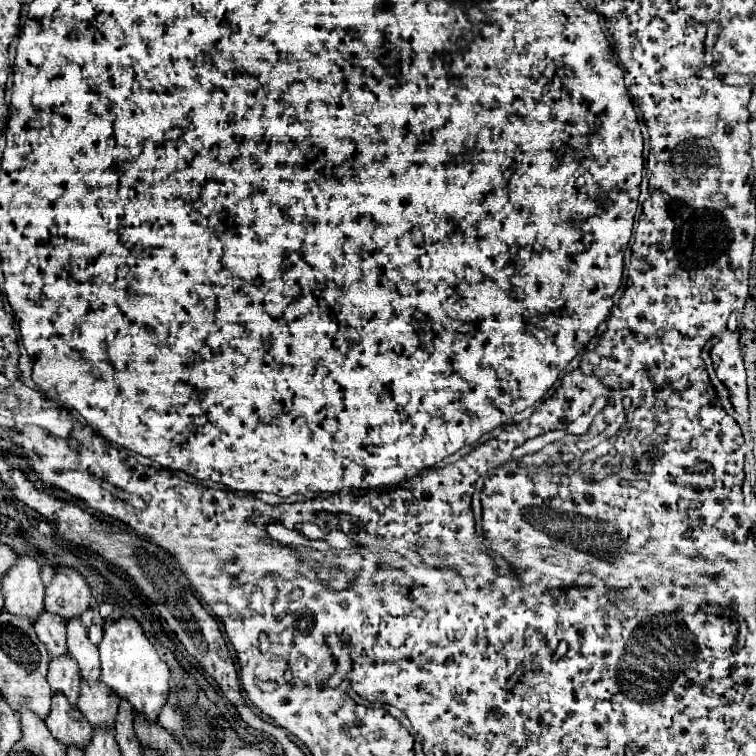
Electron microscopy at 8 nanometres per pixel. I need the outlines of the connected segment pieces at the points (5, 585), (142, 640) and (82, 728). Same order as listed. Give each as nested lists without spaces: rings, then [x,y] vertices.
[[[18,558],[16,568],[2,580],[4,610],[36,622],[44,612],[44,584],[40,578],[40,564],[34,558]]]
[[[120,618],[114,624],[104,626],[104,638],[98,646],[102,672],[99,680],[104,682],[118,698],[124,698],[132,704],[134,714],[144,716],[148,722],[156,722],[164,702],[168,700],[168,666],[156,654],[154,644],[142,632],[142,626],[134,618]]]
[[[52,696],[52,712],[46,720],[46,728],[64,746],[84,750],[92,740],[92,726],[80,716],[80,710],[74,710],[68,700],[64,700],[64,696]]]

